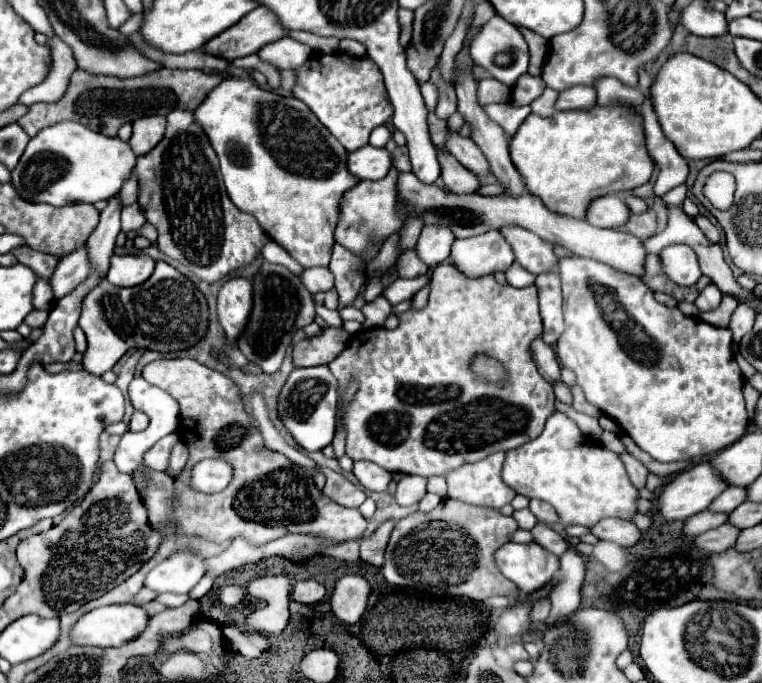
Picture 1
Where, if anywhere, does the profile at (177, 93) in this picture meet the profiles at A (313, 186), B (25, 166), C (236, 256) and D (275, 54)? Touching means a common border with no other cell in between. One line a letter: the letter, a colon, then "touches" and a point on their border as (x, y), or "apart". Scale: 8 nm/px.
A: touches (209, 92)
B: touches (77, 123)
C: touches (179, 109)
D: apart

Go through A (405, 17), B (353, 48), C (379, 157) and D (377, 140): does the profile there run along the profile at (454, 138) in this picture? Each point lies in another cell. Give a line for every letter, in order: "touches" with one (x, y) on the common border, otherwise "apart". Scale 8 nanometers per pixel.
A: apart
B: apart
C: apart
D: apart

